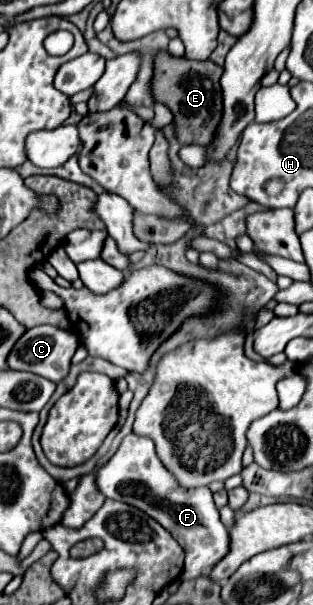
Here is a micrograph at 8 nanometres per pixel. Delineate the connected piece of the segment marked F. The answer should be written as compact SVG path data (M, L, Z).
M128 434L118 452L98 470L96 484L106 498L128 502L144 510L178 540L186 552L182 580L200 578L228 554L230 534L220 522L218 510L212 502L212 492L208 488L184 490L176 486L176 480L168 474L168 470L164 470L160 458L156 456L154 442L150 438Z

